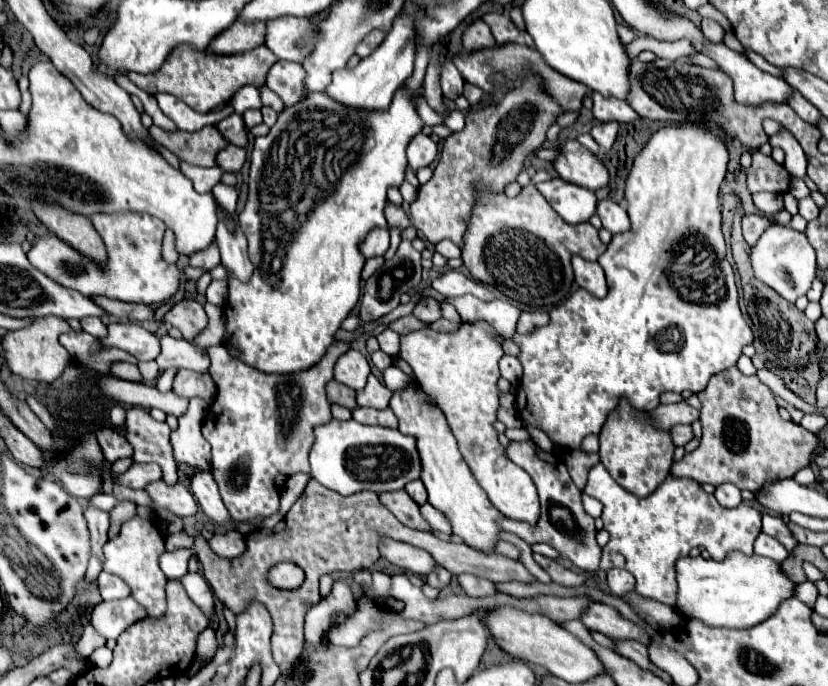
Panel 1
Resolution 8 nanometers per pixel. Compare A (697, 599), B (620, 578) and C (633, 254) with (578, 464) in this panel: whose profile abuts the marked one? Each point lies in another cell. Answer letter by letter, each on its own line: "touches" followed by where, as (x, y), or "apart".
A: apart
B: apart
C: touches (571, 450)

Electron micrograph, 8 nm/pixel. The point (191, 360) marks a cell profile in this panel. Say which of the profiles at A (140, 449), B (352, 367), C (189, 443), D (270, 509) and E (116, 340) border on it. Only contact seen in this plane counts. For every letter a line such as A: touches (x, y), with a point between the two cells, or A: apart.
A: apart
B: apart
C: apart
D: touches (209, 359)
E: touches (159, 349)

